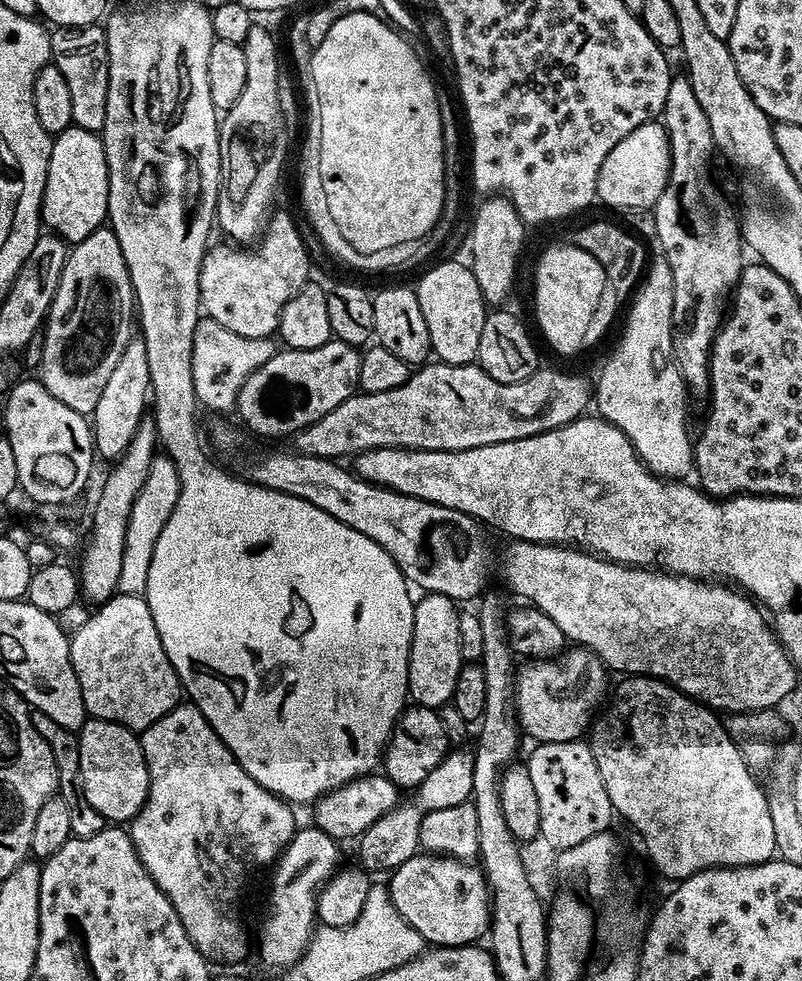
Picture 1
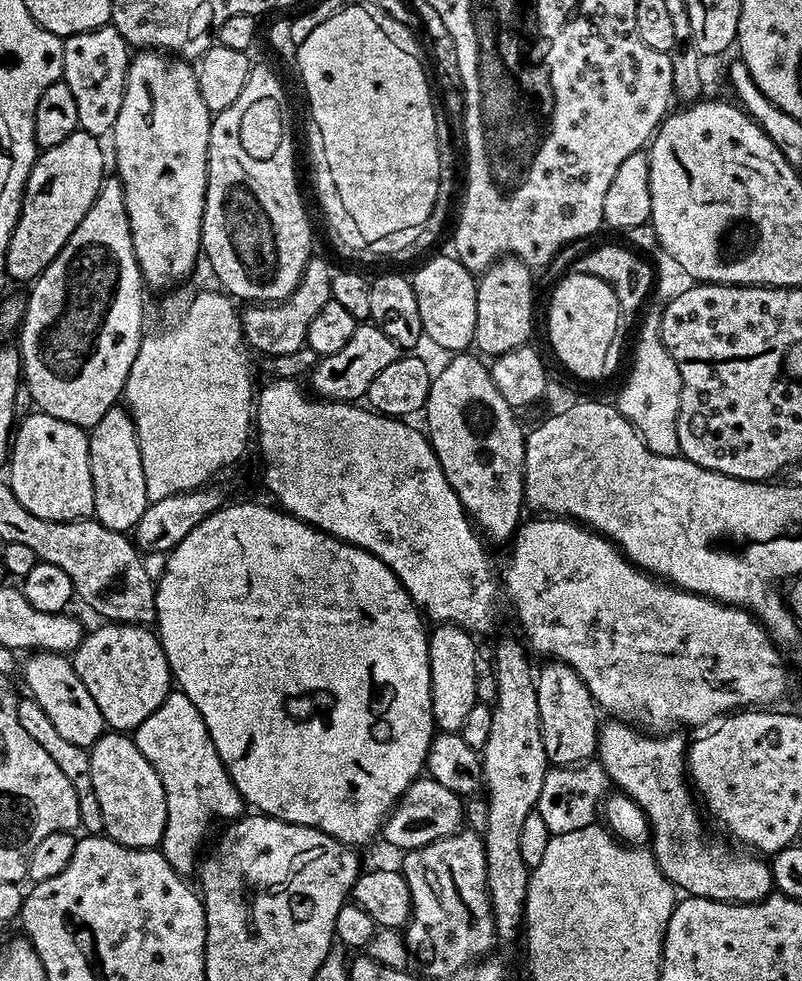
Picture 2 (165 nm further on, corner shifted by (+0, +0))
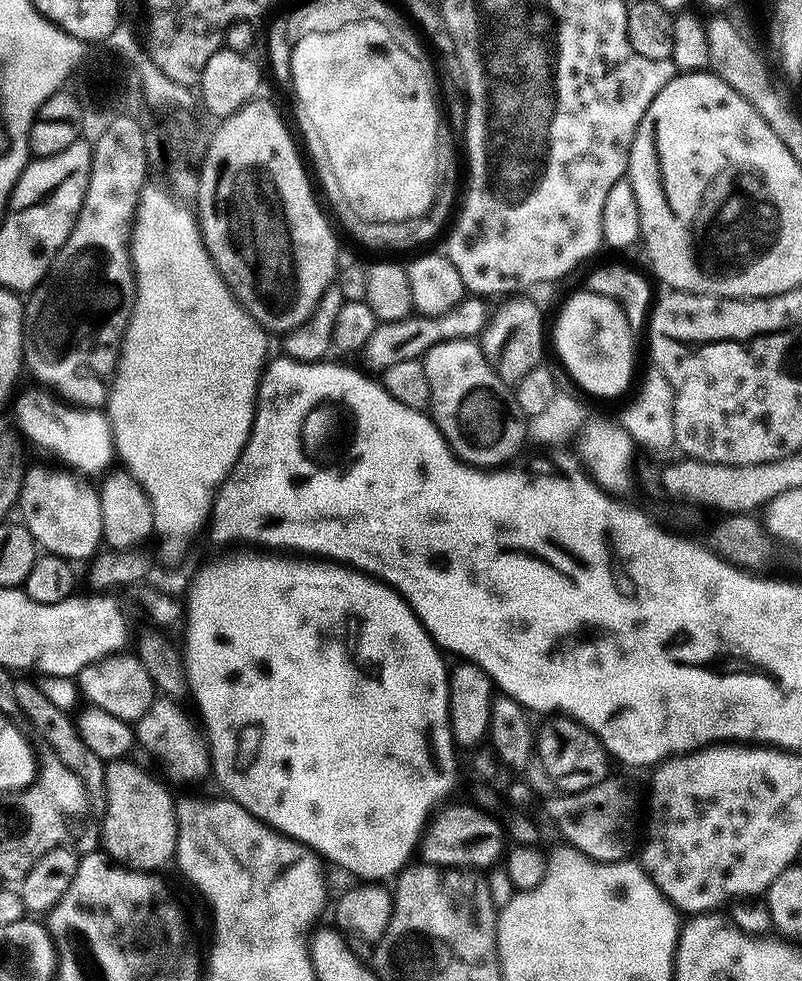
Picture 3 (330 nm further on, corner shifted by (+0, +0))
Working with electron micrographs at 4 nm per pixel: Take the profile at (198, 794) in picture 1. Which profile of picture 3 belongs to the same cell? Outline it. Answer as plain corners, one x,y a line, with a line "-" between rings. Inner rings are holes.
157,698
152,701
150,710
142,714
142,718
135,721
134,740
152,756
157,756
164,763
168,776
180,784
188,784
191,780
200,780
210,772
210,749
205,739
192,730
191,724
184,717
183,712
170,698

